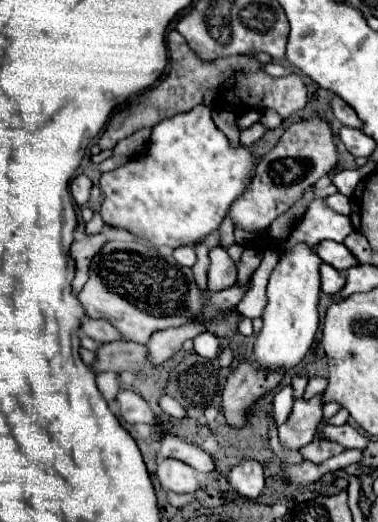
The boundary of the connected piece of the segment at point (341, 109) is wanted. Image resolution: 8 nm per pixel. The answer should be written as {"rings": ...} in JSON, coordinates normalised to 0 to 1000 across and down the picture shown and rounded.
{"rings":[[[886,184],[876,192],[876,211],[886,218],[886,226],[907,238],[907,241],[923,241],[923,245],[955,245],[955,230],[950,222],[934,215],[934,207],[923,207],[923,199],[913,199],[897,184]]]}

